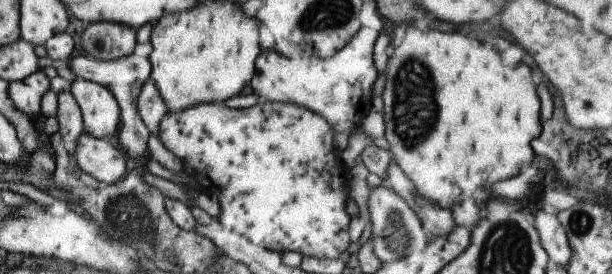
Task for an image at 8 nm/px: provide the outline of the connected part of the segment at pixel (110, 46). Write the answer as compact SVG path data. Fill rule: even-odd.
M97 21L89 23L81 34L81 45L86 55L98 60L116 60L133 54L136 30L123 23Z

